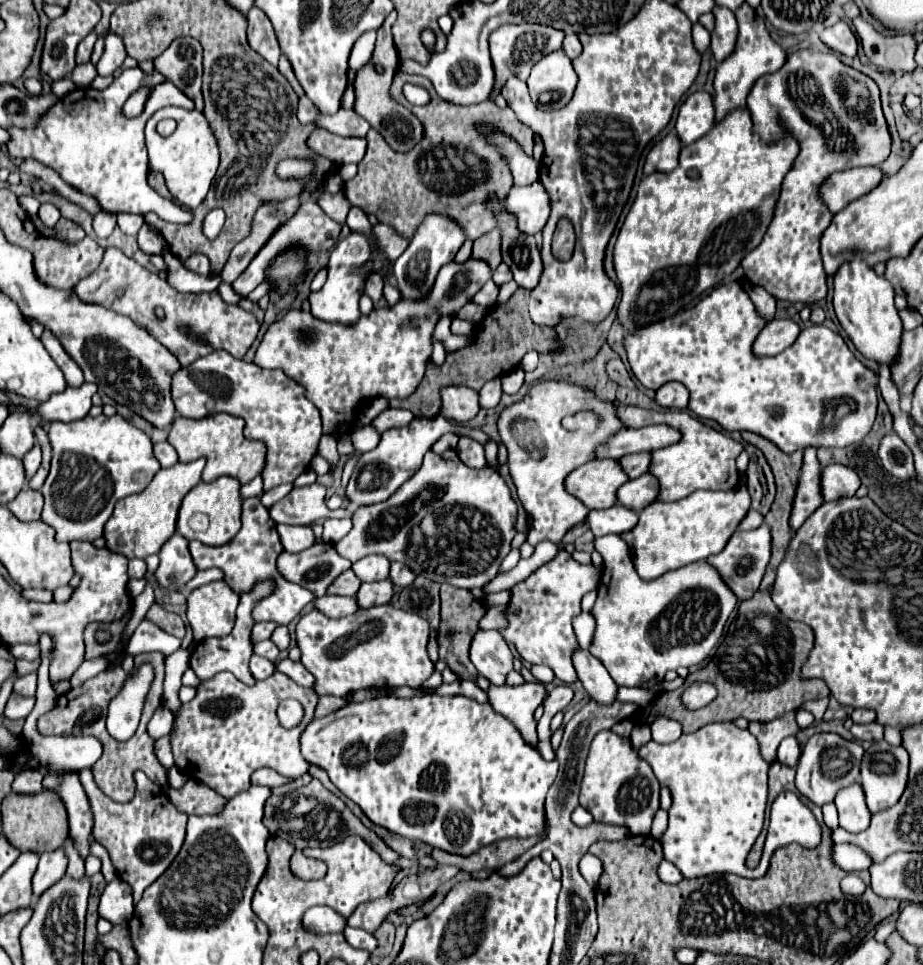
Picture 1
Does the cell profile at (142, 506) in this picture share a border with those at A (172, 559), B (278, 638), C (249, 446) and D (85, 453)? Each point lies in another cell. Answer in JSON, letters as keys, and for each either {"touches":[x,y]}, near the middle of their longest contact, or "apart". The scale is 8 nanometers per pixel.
{"A":{"touches":[165,542]},"B":"apart","C":{"touches":[195,460]},"D":{"touches":[127,496]}}

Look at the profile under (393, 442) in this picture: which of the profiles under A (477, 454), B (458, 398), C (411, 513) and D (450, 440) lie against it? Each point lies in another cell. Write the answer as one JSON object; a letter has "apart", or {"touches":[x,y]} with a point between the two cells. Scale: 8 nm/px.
{"A":{"touches":[471,437]},"B":{"touches":[451,420]},"C":{"touches":[399,488]},"D":{"touches":[442,435]}}

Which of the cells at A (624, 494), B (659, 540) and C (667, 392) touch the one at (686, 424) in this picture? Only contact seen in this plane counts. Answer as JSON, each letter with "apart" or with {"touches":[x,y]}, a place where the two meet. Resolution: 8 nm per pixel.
{"A":{"touches":[658,482]},"B":{"touches":[699,489]},"C":{"touches":[675,409]}}

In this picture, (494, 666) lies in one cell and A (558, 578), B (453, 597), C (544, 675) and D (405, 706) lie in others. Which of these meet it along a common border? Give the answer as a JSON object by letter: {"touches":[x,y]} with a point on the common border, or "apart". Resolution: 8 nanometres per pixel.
{"A":{"touches":[503,637]},"B":{"touches":[469,653]},"C":"apart","D":"apart"}

